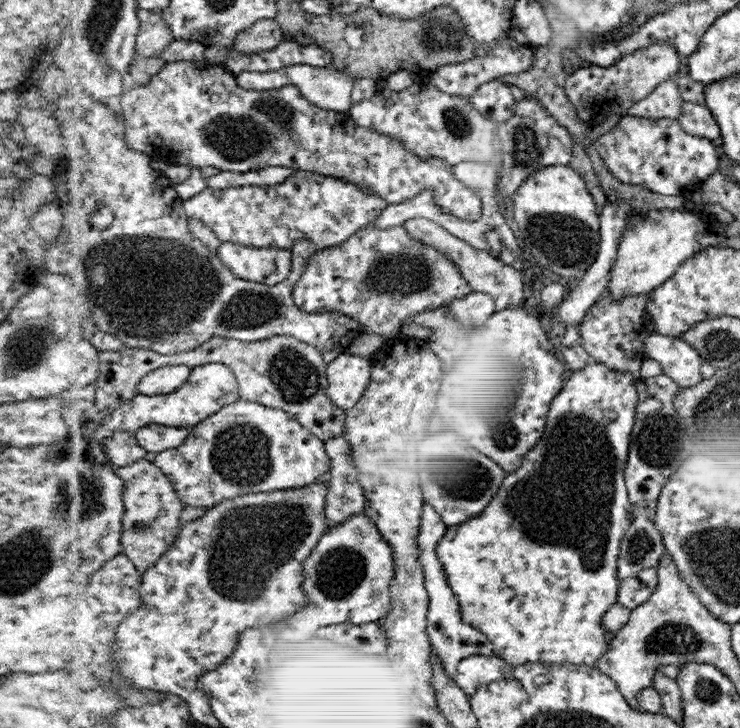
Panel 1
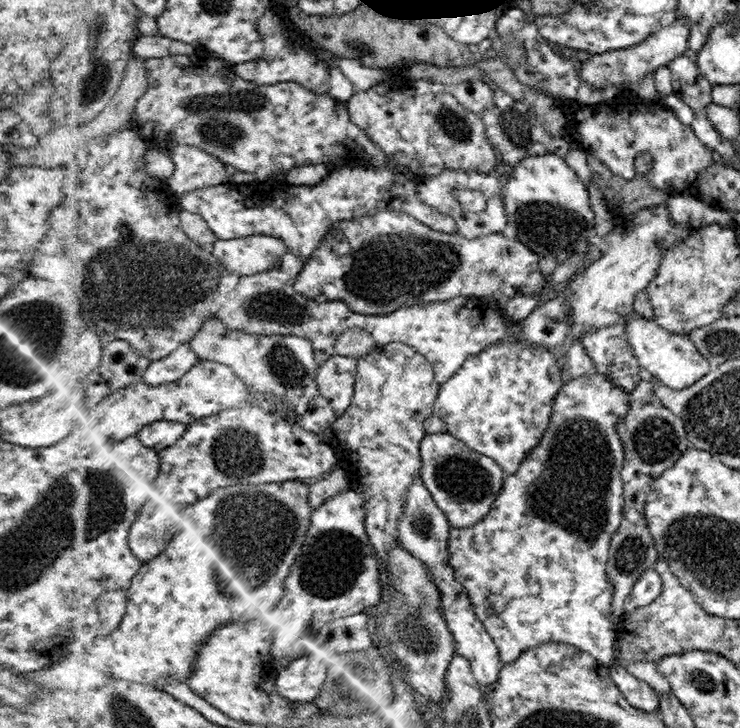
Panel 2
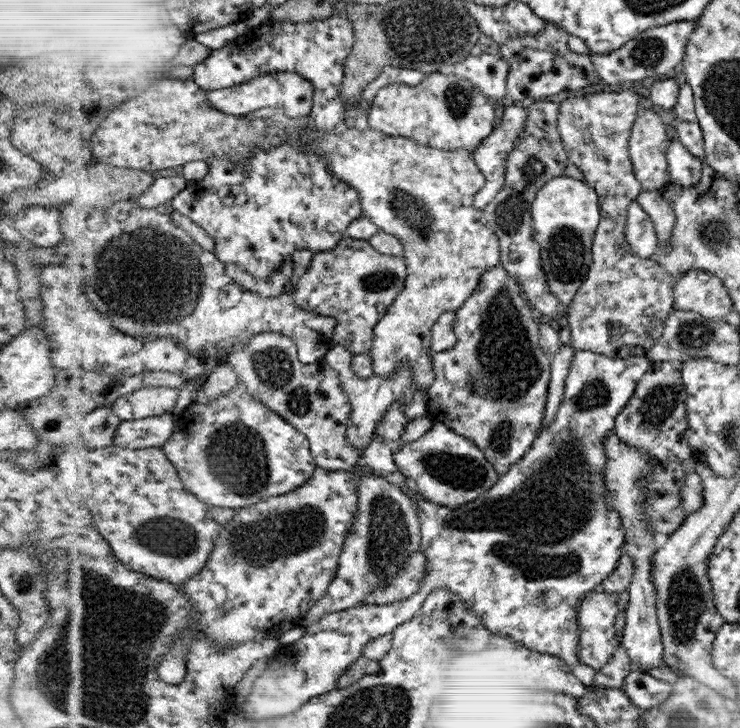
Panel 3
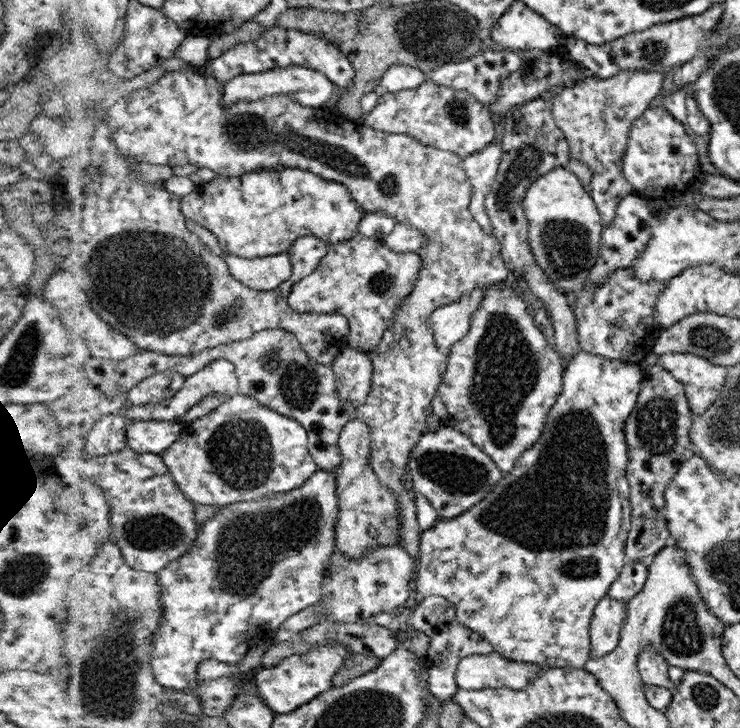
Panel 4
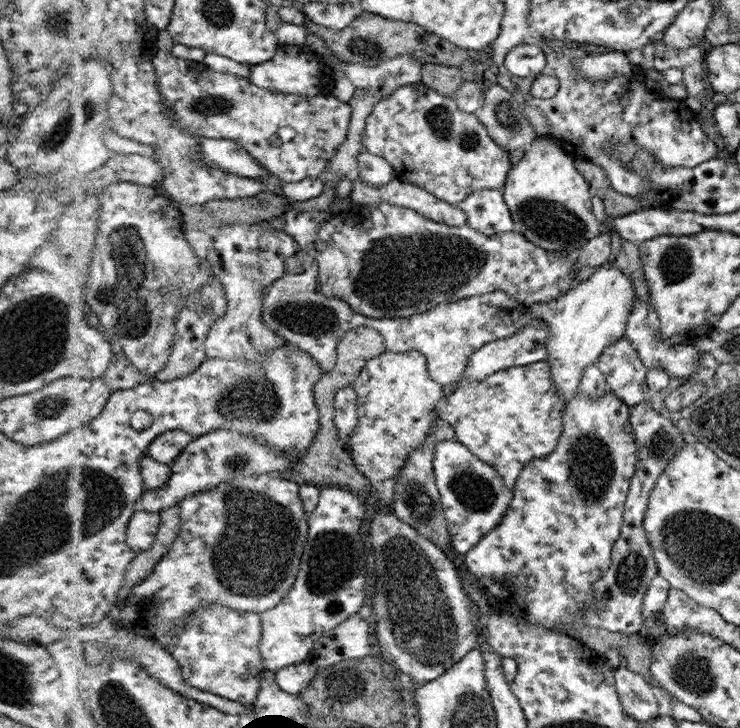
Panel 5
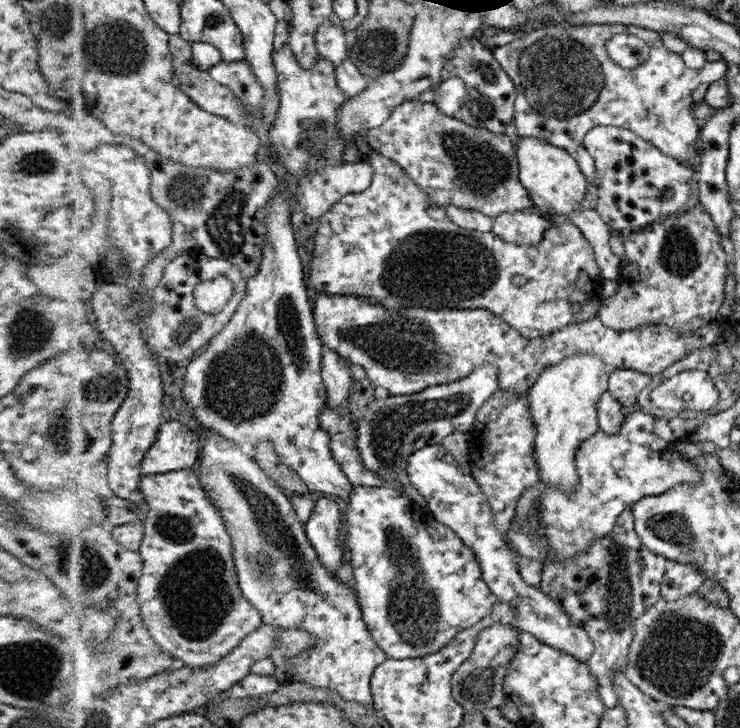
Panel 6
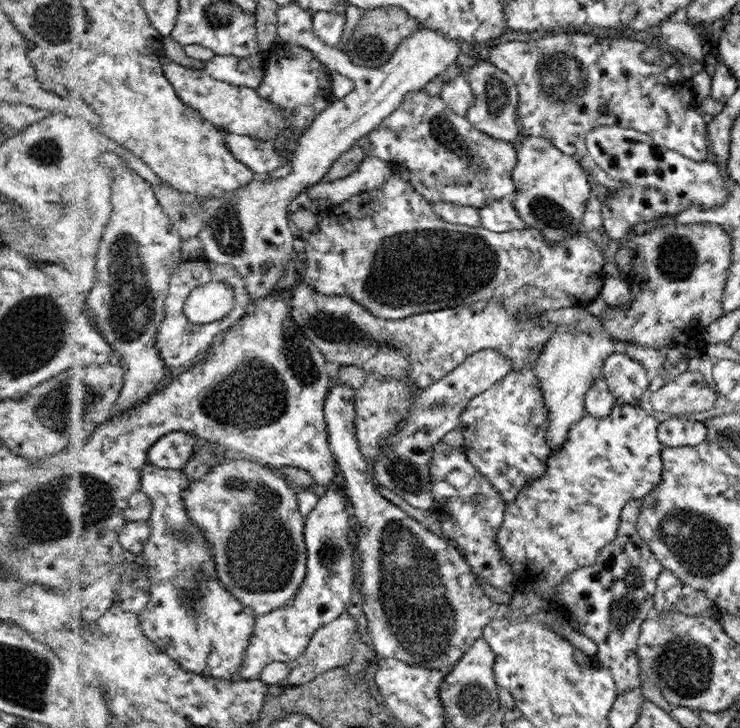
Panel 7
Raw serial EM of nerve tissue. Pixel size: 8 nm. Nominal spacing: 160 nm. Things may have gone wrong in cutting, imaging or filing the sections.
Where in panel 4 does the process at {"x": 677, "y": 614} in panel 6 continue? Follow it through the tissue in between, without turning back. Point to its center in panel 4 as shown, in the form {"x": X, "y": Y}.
{"x": 706, "y": 720}

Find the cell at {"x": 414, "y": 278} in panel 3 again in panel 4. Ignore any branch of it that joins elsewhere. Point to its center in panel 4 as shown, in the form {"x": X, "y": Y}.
{"x": 182, "y": 120}

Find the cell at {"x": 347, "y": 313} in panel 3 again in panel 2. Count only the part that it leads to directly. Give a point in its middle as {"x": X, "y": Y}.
{"x": 375, "y": 265}

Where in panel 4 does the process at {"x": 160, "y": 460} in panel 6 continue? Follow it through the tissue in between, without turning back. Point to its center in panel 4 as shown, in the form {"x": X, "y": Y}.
{"x": 149, "y": 436}

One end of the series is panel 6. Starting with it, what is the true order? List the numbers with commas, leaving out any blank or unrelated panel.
6, 7, 5, 2, 1, 4, 3

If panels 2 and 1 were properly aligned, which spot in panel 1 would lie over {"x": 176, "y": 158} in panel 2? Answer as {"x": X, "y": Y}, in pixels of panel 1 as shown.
{"x": 180, "y": 162}

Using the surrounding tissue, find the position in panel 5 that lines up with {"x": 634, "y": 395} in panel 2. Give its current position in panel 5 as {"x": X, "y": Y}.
{"x": 638, "y": 399}

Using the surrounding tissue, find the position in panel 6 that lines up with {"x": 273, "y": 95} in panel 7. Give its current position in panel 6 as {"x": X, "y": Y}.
{"x": 273, "y": 95}

